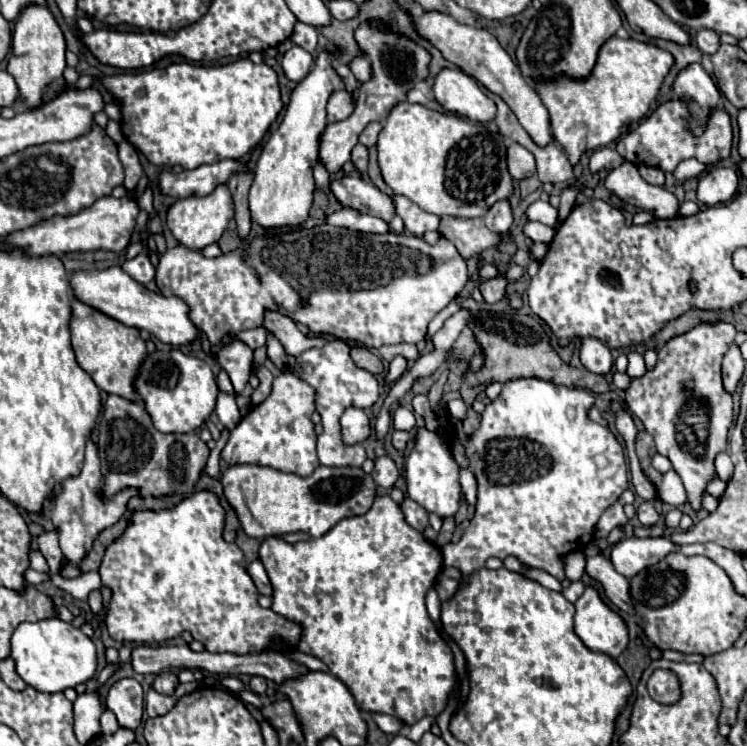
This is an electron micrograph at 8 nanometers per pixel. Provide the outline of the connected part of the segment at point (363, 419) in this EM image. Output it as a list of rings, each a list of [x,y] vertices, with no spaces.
[[[349,407],[343,417],[341,417],[341,431],[343,431],[343,441],[347,445],[355,445],[365,441],[371,435],[371,423],[369,417],[365,415],[363,409]]]

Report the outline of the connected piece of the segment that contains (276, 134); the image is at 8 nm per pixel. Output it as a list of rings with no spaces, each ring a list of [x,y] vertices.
[[[339,51],[317,53],[311,73],[293,89],[281,125],[267,139],[263,153],[255,165],[255,179],[249,193],[249,209],[253,221],[263,227],[299,225],[309,217],[315,193],[313,167],[319,161],[319,135],[327,127],[325,105],[331,93],[345,89],[343,79],[335,73],[333,67],[337,55]]]

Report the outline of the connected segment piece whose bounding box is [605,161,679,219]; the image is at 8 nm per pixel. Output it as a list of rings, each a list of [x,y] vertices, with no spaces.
[[[623,163],[613,169],[605,181],[607,189],[619,199],[651,211],[657,219],[673,219],[679,215],[679,199],[665,187],[649,185],[633,163]]]

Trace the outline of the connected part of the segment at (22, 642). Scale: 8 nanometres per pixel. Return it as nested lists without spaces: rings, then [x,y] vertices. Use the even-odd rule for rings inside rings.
[[[61,619],[21,623],[11,637],[11,657],[15,659],[19,677],[43,693],[57,693],[85,683],[97,669],[97,653],[91,637]]]

